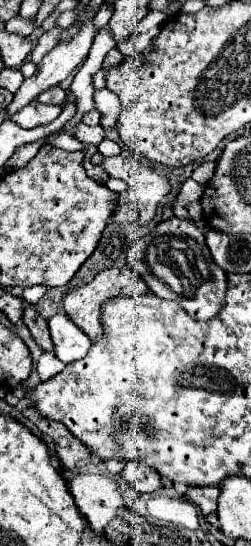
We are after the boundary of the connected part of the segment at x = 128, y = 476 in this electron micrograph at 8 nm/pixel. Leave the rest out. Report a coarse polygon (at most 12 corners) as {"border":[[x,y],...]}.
{"border":[[129,462],[119,476],[139,492],[157,492],[159,474]]}

